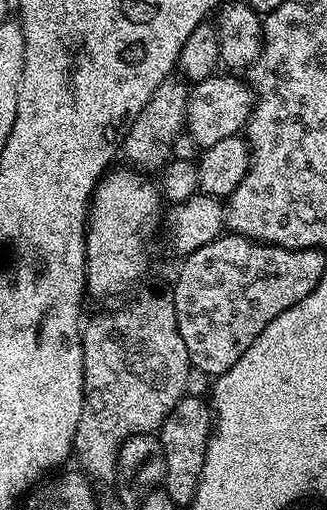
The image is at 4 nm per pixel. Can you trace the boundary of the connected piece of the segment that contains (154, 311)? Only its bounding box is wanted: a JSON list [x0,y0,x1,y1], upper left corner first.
[73,293,192,483]

